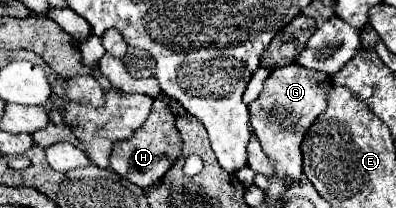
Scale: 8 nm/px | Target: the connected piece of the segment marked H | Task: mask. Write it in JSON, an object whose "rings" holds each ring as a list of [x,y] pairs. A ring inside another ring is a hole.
{"rings":[[[155,98],[151,114],[147,116],[147,122],[135,132],[131,140],[119,142],[113,152],[111,152],[111,168],[121,176],[127,178],[129,182],[141,186],[141,188],[151,188],[163,174],[177,162],[181,150],[183,150],[183,140],[179,138],[179,130],[175,130],[175,114],[171,114],[169,108],[169,98]]]}

